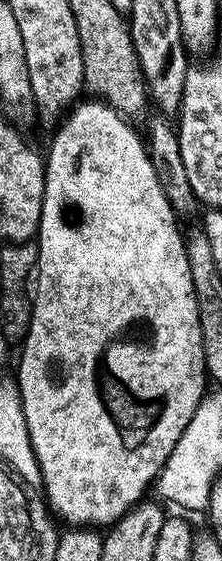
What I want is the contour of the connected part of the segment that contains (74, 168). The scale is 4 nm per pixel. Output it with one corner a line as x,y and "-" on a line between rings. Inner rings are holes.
84,99
73,105
60,124
55,126
53,133
56,134
48,145
48,153
46,149
44,202
38,234
40,258
34,270
32,318
28,334
22,339
24,350
20,353
18,400
25,413
33,453
40,465
43,496
51,512
61,522
69,521
67,524
72,527
111,527
132,506
140,504
147,494
144,492
148,484
151,486
160,476
161,469
170,459
170,451
174,451
194,411
199,409
206,397
202,331
199,329
199,311
187,259
186,237
176,226
178,214
170,207
166,195
162,195
162,183
158,183
158,175
154,175
145,138
141,134
139,137
128,125
131,124
103,101

